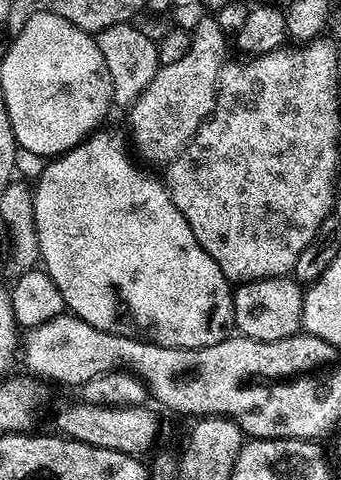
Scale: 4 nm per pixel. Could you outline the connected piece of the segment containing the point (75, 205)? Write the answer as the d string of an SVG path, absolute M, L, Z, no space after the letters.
M95 131L78 145L75 149L70 149L51 160L50 165L38 177L38 186L33 186L34 209L35 209L35 235L39 241L39 255L44 270L56 283L60 295L63 296L65 308L71 314L84 323L96 327L100 331L108 331L116 335L133 337L135 334L143 341L150 341L160 347L176 347L177 349L199 349L200 347L212 347L212 343L220 343L231 336L234 324L234 295L231 282L227 281L224 271L216 267L216 259L200 247L196 235L192 235L192 227L176 211L176 203L172 203L170 193L166 190L165 184L154 177L149 177L146 173L140 173L134 169L126 155L126 149L110 133Z

